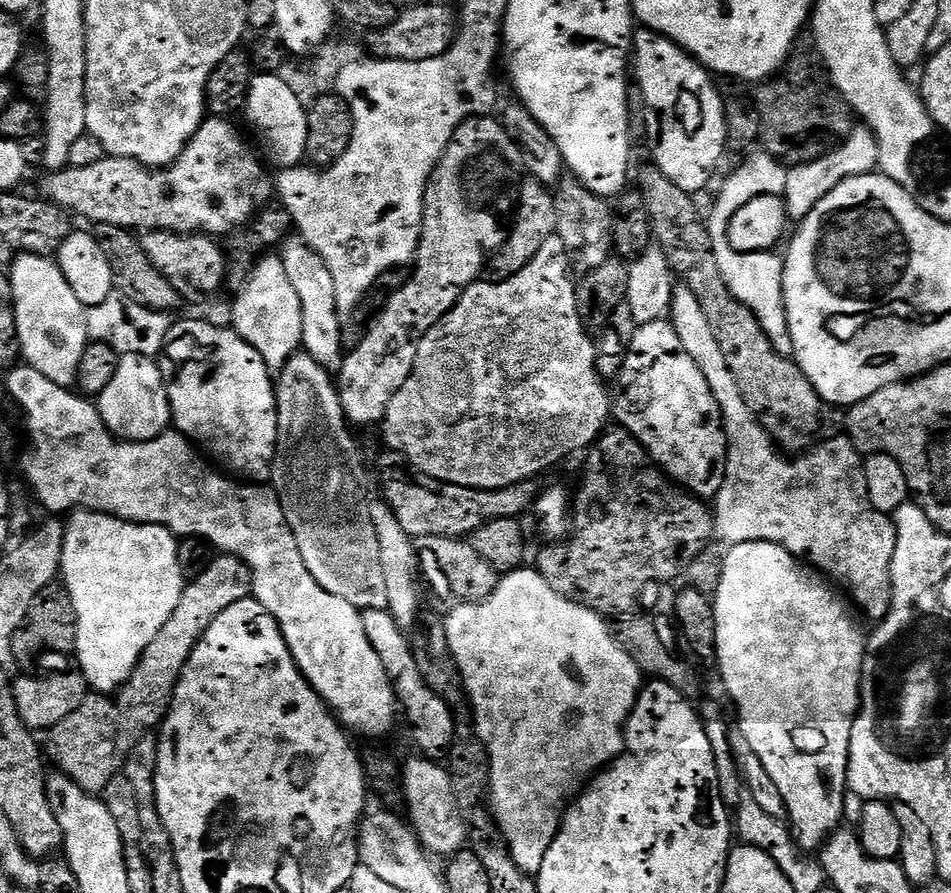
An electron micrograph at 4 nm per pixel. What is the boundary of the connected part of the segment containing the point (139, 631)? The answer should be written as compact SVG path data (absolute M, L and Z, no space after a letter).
M76 510L70 519L64 529L60 576L76 615L74 657L93 693L112 694L128 681L146 646L158 638L158 630L166 626L166 618L174 614L178 598L182 598L186 578L178 566L178 540L169 528L157 524L134 524L107 512Z

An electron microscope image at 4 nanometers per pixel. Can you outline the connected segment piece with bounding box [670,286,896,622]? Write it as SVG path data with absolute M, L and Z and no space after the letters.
M676 286L672 289L670 322L678 334L678 342L682 342L684 352L690 354L690 358L694 358L698 370L702 370L714 398L720 404L720 417L728 439L726 474L720 492L714 498L715 535L721 536L728 546L763 540L782 546L791 556L795 556L801 562L807 562L829 581L837 580L832 582L839 585L850 597L851 603L857 609L860 607L870 619L883 621L892 607L894 595L890 562L894 558L896 549L896 526L889 513L874 510L874 506L868 500L864 460L861 453L852 447L851 440L837 438L825 440L822 446L813 447L797 455L793 459L796 461L791 464L788 461L791 459L778 451L768 433L764 431L764 427L755 420L752 412L744 405L740 391L737 390L730 370L726 366L726 358L722 358L722 350L718 350L718 342L714 342L714 334L710 334L710 322L706 322L706 314L702 314L702 306L698 306L698 300L687 286Z

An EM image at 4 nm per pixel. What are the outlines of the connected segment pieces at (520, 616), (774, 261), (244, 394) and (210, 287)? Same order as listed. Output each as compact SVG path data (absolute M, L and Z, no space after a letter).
M521 566L514 572L501 575L499 580L500 585L497 588L495 585L482 602L455 605L449 611L452 613L449 614L442 632L452 651L456 671L460 673L460 681L464 683L467 703L472 706L477 737L488 750L488 796L492 819L496 821L500 835L517 866L526 873L535 874L542 870L546 850L550 850L558 834L560 822L564 819L564 813L568 811L568 805L580 795L582 789L597 772L611 764L624 751L624 725L627 724L632 707L640 697L642 673L634 658L630 658L630 654L626 654L616 641L613 629L605 617L558 594L542 579L535 567Z
M771 154L752 156L744 160L724 180L716 201L712 204L712 213L706 216L708 237L712 239L712 253L716 259L716 266L730 294L742 306L752 312L760 324L765 335L768 336L773 347L777 350L788 350L792 347L792 339L788 337L788 319L784 310L784 291L782 290L782 274L784 261L775 251L767 252L739 252L728 244L728 224L746 202L754 202L759 196L784 195L784 186L789 169L779 163L781 161Z
M193 318L173 323L162 356L172 363L176 375L168 384L175 431L212 455L221 469L229 468L224 470L233 477L244 482L271 481L278 434L276 389L262 354L231 327L210 326Z
M144 232L139 237L141 247L154 269L170 282L180 295L181 301L208 302L224 280L224 264L220 261L220 248L215 239L203 234L181 234L178 232Z

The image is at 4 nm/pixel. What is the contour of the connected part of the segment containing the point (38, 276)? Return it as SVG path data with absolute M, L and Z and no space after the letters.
M47 256L16 257L10 265L10 279L16 303L16 339L19 351L28 359L27 367L71 389L78 380L76 367L90 343L84 304L70 290L59 263Z

